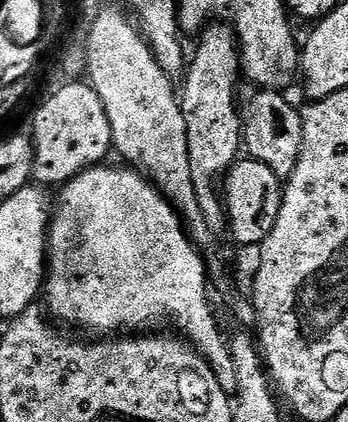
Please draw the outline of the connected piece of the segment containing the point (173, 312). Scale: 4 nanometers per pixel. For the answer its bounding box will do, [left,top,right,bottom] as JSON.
[45,167,239,395]

